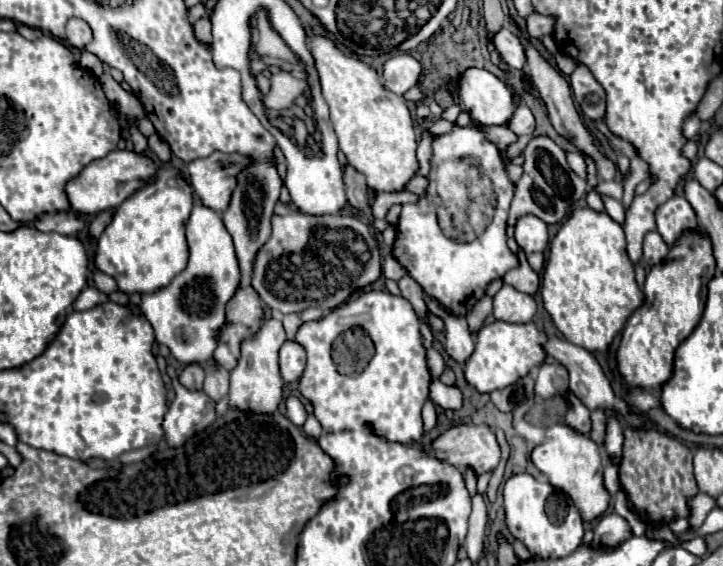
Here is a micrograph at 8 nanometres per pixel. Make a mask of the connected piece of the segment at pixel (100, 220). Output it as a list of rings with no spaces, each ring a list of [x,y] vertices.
[[[106,210],[106,212],[100,212],[94,220],[92,220],[92,224],[90,224],[90,230],[88,230],[88,236],[92,238],[92,240],[98,240],[100,238],[100,234],[104,232],[104,228],[106,228],[106,224],[112,220],[112,210]]]

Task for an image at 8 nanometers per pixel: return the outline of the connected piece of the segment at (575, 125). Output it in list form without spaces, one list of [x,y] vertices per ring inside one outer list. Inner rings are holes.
[[[522,38],[522,44],[524,44],[524,52],[526,52],[526,68],[528,68],[528,74],[530,74],[532,82],[536,84],[536,88],[538,88],[538,92],[540,92],[540,98],[544,100],[544,104],[546,104],[546,108],[548,108],[548,116],[550,116],[550,122],[552,122],[552,126],[556,128],[556,132],[562,134],[564,138],[570,138],[572,144],[574,144],[578,150],[590,154],[590,156],[596,160],[598,176],[600,176],[602,180],[614,180],[614,176],[616,176],[616,164],[614,164],[612,160],[608,160],[604,154],[600,154],[598,148],[594,146],[590,132],[584,128],[582,120],[580,120],[580,116],[578,116],[578,112],[576,112],[576,108],[574,108],[572,94],[570,94],[570,86],[568,86],[566,78],[564,78],[564,76],[560,74],[560,70],[556,70],[546,58],[542,58],[542,54],[540,54],[528,40]]]

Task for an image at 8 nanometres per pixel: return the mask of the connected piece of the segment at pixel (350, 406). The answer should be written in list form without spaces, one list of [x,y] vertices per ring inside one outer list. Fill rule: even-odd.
[[[364,292],[344,308],[332,310],[326,318],[302,324],[296,340],[304,346],[308,354],[308,364],[300,378],[300,394],[312,402],[314,416],[322,424],[324,432],[354,430],[362,424],[370,424],[384,440],[408,446],[420,442],[424,432],[420,412],[424,402],[428,400],[428,386],[432,378],[426,366],[420,320],[408,300],[390,292]],[[360,314],[368,314],[370,318],[374,318],[368,324],[374,326],[370,334],[376,334],[376,356],[372,356],[364,374],[342,376],[332,364],[330,346],[334,338],[344,332],[344,322],[338,320]]]

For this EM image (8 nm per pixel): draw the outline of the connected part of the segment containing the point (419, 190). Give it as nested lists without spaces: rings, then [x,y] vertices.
[[[414,176],[414,178],[408,182],[408,188],[406,188],[406,190],[422,196],[422,194],[426,192],[426,184],[428,184],[428,178],[426,178],[426,176]]]

